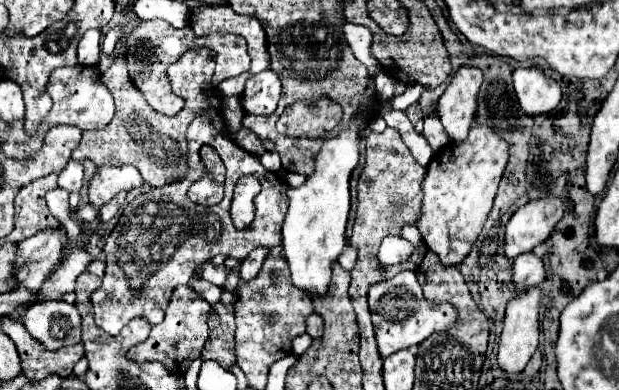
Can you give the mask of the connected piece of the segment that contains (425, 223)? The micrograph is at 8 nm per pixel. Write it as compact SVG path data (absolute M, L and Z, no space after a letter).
M473 126L461 144L449 144L427 166L427 176L421 184L423 204L415 226L429 250L433 250L443 266L461 264L477 240L487 214L493 206L503 170L509 160L509 146L497 138L487 126Z

